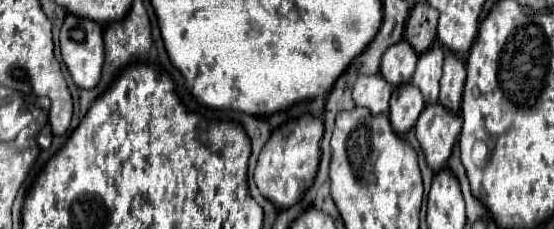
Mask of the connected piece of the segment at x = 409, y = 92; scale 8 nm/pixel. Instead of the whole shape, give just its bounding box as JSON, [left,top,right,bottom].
[389,83,425,135]

